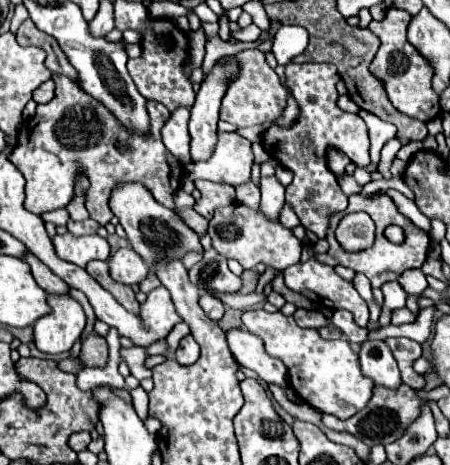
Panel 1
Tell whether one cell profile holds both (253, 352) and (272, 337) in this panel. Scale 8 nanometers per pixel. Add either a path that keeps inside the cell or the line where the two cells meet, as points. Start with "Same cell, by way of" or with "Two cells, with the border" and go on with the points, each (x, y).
Two cells, with the border (242, 326), (262, 340), (263, 347), (270, 356), (279, 358), (286, 365), (289, 385)

